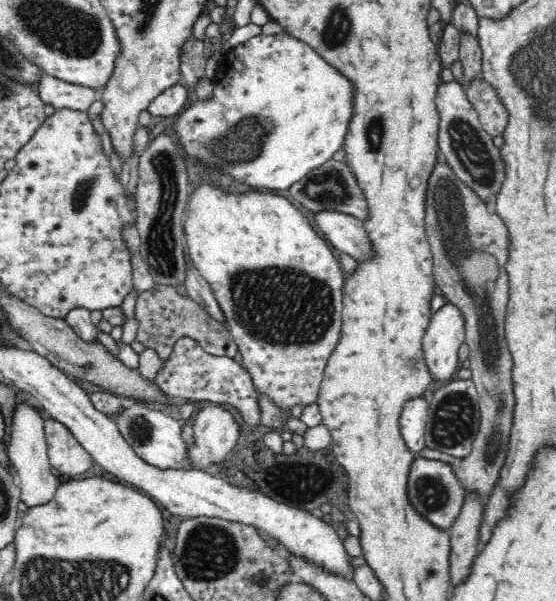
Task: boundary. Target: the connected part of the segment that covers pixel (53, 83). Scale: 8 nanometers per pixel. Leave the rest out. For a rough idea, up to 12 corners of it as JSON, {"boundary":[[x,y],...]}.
{"boundary":[[50,75],[40,77],[43,103],[55,109],[87,111],[95,89]]}

